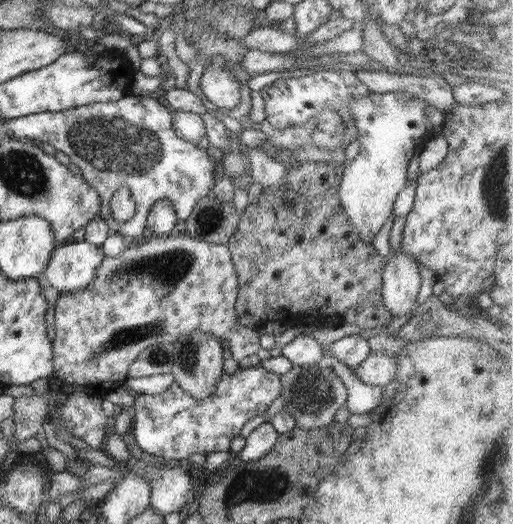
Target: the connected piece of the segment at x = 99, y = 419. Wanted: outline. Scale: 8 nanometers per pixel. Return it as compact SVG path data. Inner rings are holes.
M76 391L66 396L60 405L60 421L70 433L82 441L89 443L91 448L99 449L106 437L108 417L102 409L103 398L96 394Z

